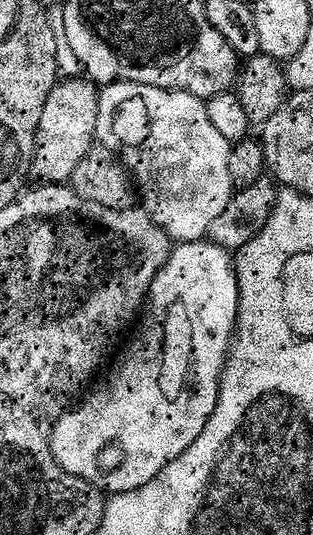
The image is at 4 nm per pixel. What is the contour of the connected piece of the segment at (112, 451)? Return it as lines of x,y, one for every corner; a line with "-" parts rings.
212,242
178,243
149,284
140,320
133,336
134,348
122,354
109,381
95,389
77,409
62,412
49,437
49,449
63,470
109,494
135,490
155,478
207,426
207,418
217,405
221,369
237,323
237,275
230,253

